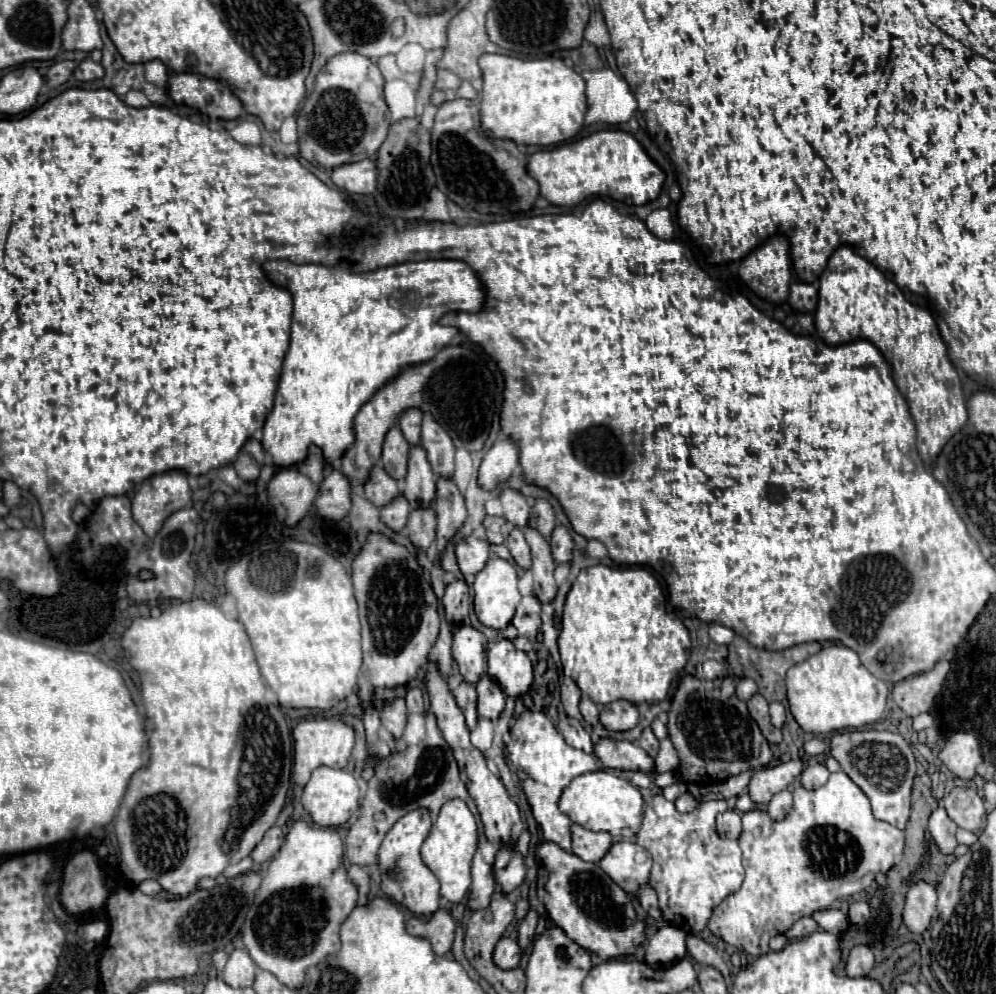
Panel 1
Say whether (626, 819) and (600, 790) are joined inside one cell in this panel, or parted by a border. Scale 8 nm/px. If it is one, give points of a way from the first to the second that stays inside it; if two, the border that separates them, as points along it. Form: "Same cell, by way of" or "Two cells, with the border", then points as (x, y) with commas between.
Same cell, by way of (623, 813)

